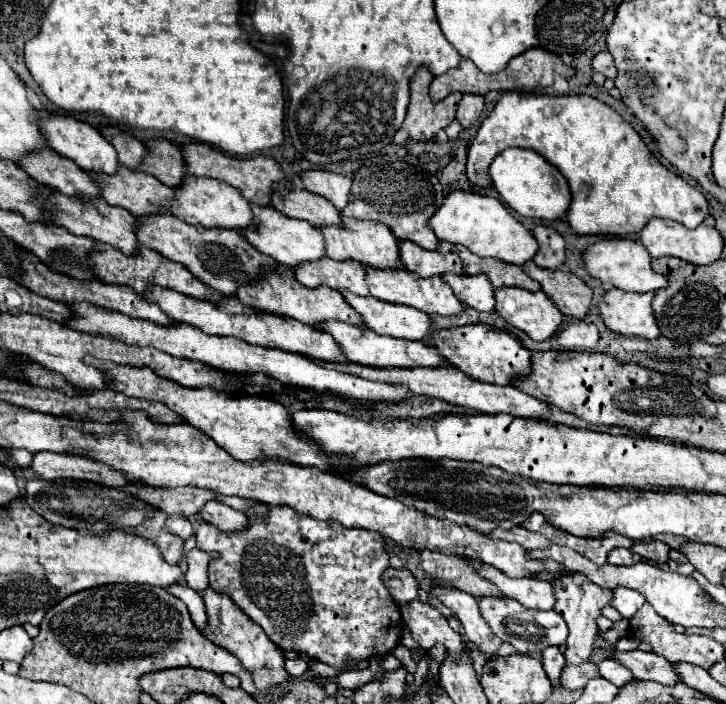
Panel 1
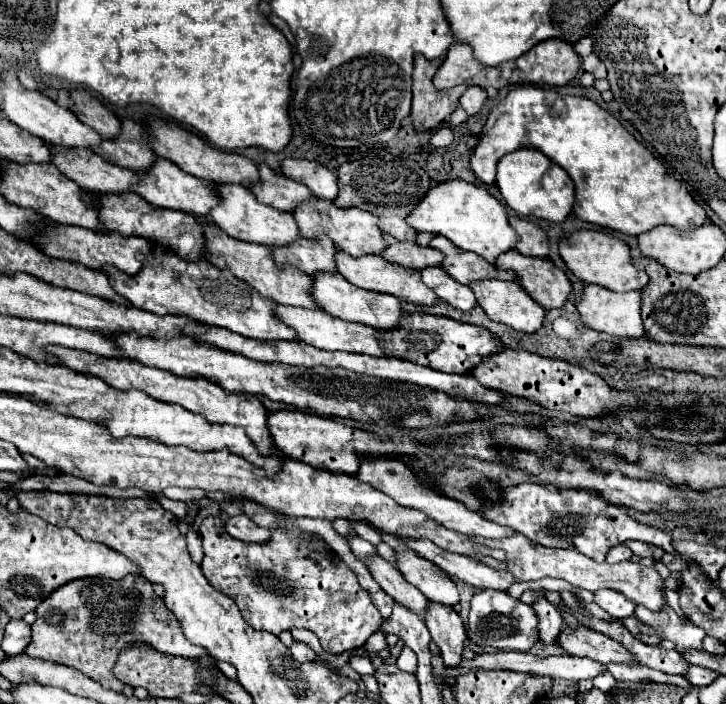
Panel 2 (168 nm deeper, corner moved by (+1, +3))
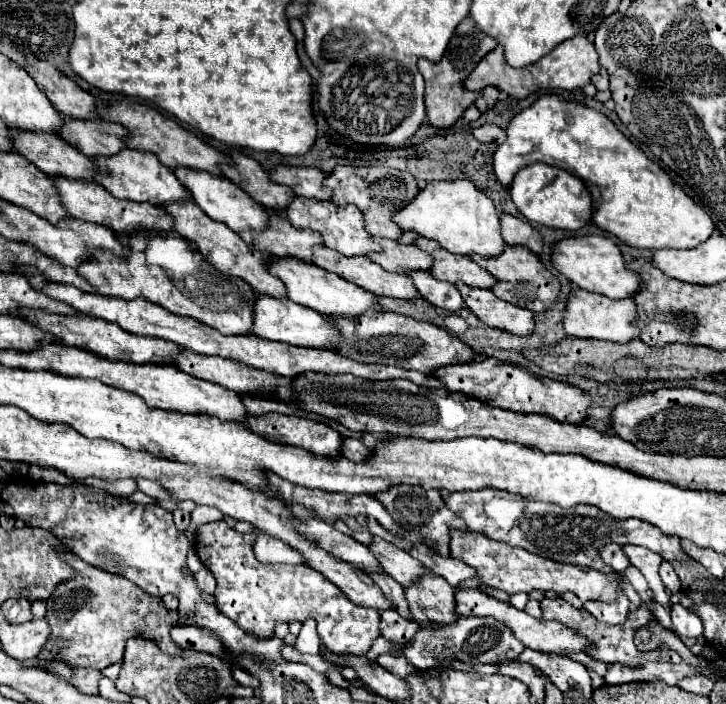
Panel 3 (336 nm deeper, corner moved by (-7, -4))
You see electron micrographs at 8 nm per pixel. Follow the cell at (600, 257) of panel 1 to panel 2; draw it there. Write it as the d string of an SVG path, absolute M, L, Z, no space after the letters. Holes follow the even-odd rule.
M580 230L560 240L560 256L564 258L566 266L584 280L586 284L598 284L612 292L630 292L630 290L642 290L648 284L646 272L640 272L632 264L630 246L616 236L610 236L606 232L596 230Z

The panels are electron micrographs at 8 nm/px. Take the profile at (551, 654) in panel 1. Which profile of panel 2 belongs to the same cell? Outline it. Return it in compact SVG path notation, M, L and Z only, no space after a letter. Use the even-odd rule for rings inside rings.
M538 600L536 604L532 604L532 608L536 610L540 620L540 642L544 646L558 644L558 636L562 628L562 614L558 612L558 608L552 606L548 600Z

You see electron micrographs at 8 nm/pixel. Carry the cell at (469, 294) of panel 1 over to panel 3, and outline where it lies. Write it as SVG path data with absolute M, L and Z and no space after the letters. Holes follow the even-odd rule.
M410 271L408 275L416 287L416 291L434 307L446 311L458 311L464 307L464 299L452 283L438 281L430 275L430 271Z

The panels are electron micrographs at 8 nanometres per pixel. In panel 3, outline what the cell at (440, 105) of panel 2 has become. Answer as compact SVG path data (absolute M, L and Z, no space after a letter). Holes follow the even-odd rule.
M470 15L460 21L460 25L456 27L454 37L448 43L448 49L444 53L444 57L438 63L432 63L428 59L420 59L418 61L418 69L424 77L426 83L426 115L430 125L438 127L438 129L450 129L466 111L466 107L470 107L478 95L482 95L480 91L468 91L464 87L464 79L470 75L470 71L474 71L474 67L480 63L480 59L490 53L496 47L496 39L478 31L478 27L474 27L474 19L470 19Z

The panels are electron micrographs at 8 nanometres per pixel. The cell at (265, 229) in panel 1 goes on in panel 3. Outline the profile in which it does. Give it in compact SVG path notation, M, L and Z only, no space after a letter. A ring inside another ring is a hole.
M176 167L174 175L178 177L178 181L190 191L190 195L194 195L194 203L214 221L222 221L224 225L228 225L232 231L236 231L248 245L252 245L252 233L254 231L262 231L268 225L268 215L266 209L262 205L258 205L252 197L248 197L236 183L232 183L226 177L218 177L212 173L202 173L202 171L194 171L190 167Z

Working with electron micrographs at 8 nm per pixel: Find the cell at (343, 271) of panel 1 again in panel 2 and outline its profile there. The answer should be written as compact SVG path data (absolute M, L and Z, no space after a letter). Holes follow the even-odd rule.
M302 238L300 242L288 248L274 250L274 260L278 266L290 264L304 274L314 276L316 272L336 272L336 264L334 264L336 254L338 248L328 238L322 240Z

